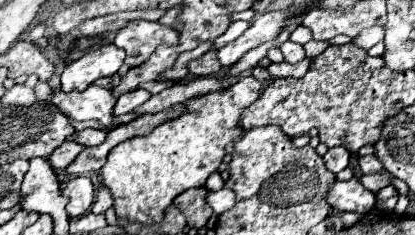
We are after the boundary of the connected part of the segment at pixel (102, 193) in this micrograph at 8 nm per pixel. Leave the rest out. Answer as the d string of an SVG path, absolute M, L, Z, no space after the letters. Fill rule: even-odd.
M101 183L99 189L97 189L97 197L95 197L95 203L93 203L91 211L93 211L93 213L105 213L107 207L111 207L111 205L113 205L113 197L111 197L109 189Z

